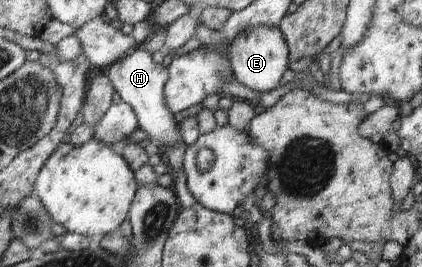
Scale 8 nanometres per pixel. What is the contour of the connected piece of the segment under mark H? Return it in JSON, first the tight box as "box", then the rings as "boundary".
{"box":[105,48,183,151],"boundary":[[[139,48],[133,54],[127,54],[121,60],[111,63],[105,74],[112,83],[114,92],[121,96],[121,101],[131,106],[139,128],[147,133],[150,141],[163,146],[165,151],[183,141],[183,134],[179,130],[180,122],[176,120],[173,110],[165,106],[163,97],[163,90],[168,80],[168,68],[153,62],[151,54]]]}

